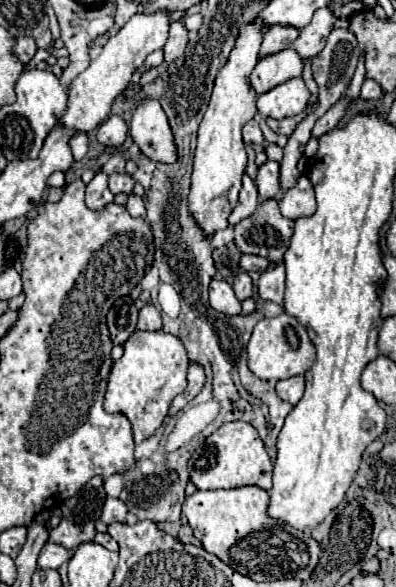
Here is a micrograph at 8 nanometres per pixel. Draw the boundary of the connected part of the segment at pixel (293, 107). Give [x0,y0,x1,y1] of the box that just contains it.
[258,78,310,120]

